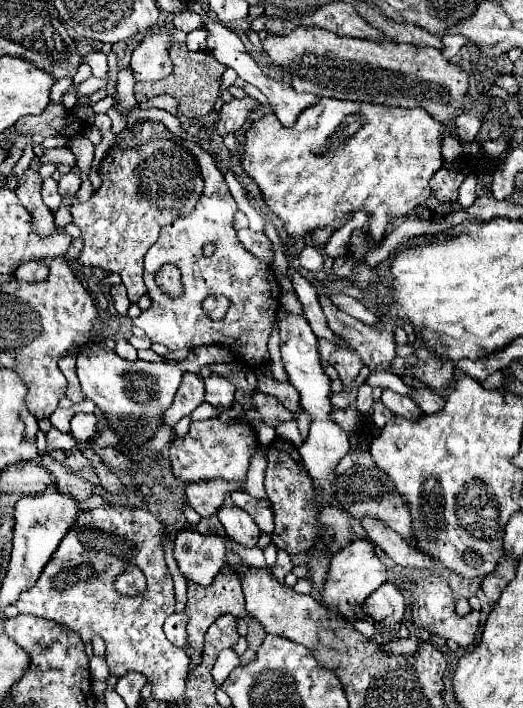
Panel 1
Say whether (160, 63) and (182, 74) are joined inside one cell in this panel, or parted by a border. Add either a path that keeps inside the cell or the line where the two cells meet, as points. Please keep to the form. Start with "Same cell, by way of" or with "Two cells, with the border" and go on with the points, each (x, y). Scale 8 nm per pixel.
Two cells, with the border (136, 82), (155, 82), (164, 79), (165, 77), (168, 77), (173, 70), (173, 64), (169, 55), (169, 49)

